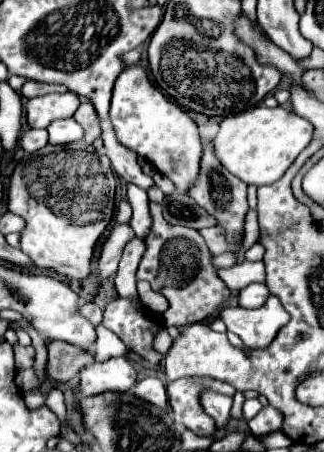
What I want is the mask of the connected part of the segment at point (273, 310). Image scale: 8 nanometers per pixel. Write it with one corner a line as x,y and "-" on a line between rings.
271,295
267,303
259,309
243,309
243,307
223,307
219,311
219,319
225,321
227,329
241,337
241,341
251,349
267,349
275,339
277,331
287,323
289,315

